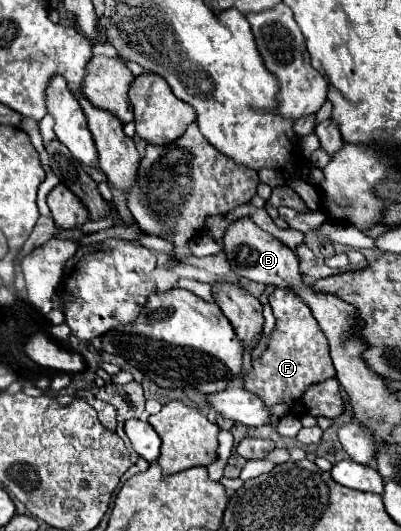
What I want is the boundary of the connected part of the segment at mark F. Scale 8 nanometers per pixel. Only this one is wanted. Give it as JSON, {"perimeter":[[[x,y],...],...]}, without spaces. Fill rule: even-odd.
{"perimeter":[[[276,288],[270,294],[270,306],[274,310],[276,326],[268,338],[268,348],[256,360],[252,360],[252,372],[244,374],[244,388],[258,394],[268,410],[274,404],[282,402],[288,406],[290,414],[300,418],[302,414],[306,414],[306,406],[302,402],[304,392],[312,384],[334,378],[336,370],[328,354],[324,332],[320,330],[310,308],[300,298],[296,298],[292,290]]]}

